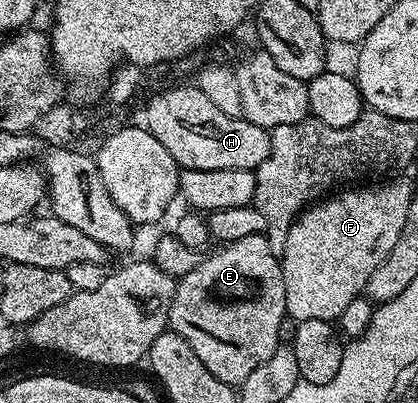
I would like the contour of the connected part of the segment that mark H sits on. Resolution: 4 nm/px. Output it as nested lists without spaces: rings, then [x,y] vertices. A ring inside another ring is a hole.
[[[196,84],[190,86],[170,86],[159,94],[154,94],[146,102],[146,119],[144,119],[146,131],[164,148],[168,148],[168,156],[176,160],[182,170],[211,170],[212,168],[244,168],[245,170],[257,170],[260,164],[270,154],[270,131],[262,126],[252,124],[246,118],[236,116],[224,116],[204,92]]]

